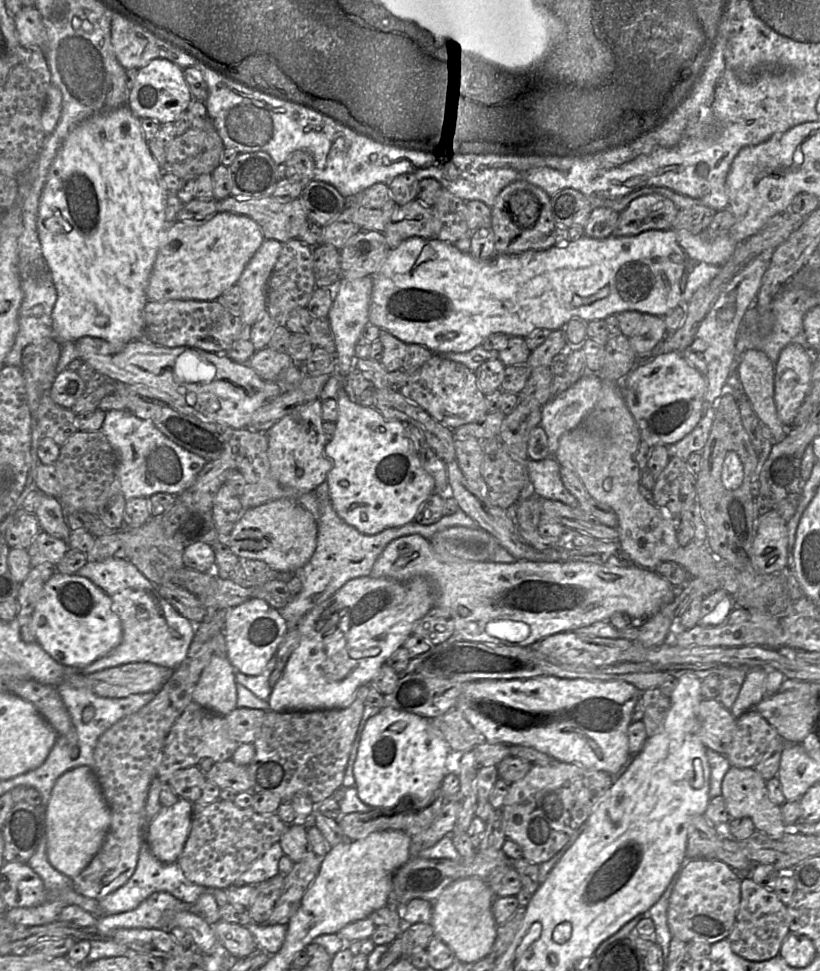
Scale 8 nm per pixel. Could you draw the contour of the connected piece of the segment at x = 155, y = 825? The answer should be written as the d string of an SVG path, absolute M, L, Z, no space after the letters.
M180 798L173 806L162 807L157 815L147 822L146 844L151 853L163 863L176 862L188 838L193 816L194 804Z

